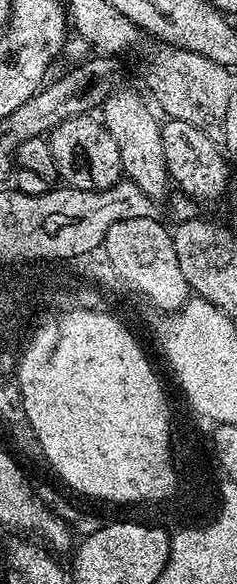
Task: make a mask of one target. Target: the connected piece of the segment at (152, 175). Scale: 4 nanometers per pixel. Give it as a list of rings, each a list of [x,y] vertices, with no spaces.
[[[121,88],[111,90],[100,107],[100,120],[108,128],[112,140],[116,140],[116,148],[120,148],[123,175],[136,184],[139,195],[162,198],[166,189],[171,189],[172,186],[170,173],[166,171],[162,128],[159,119],[154,119],[155,111],[148,105],[147,99],[139,94],[134,90]]]

